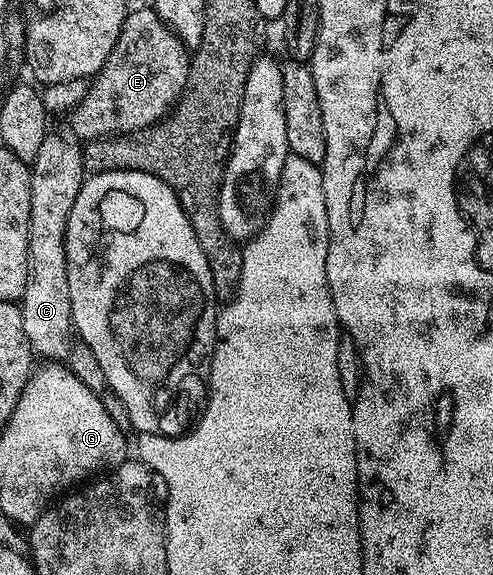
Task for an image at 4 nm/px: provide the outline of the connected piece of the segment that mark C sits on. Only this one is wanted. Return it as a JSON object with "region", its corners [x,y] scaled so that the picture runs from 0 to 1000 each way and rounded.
{"region":[[[110,231],[95,233],[61,290],[65,370],[57,405],[57,489],[49,496],[41,532],[49,586],[57,586],[63,612],[71,619],[87,617],[93,628],[140,626],[150,565],[146,517],[138,517],[134,393],[146,357],[154,357],[154,336],[162,336],[166,327],[170,299],[160,250],[134,242]]]}

